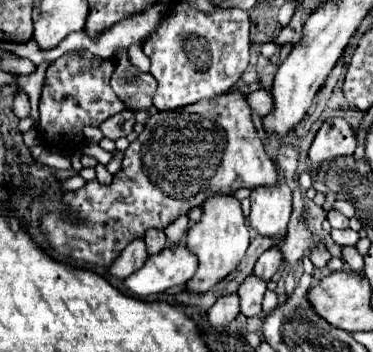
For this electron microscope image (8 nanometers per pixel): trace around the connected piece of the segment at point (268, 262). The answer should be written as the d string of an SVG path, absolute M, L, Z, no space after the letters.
M271 248L269 252L261 254L261 258L255 264L253 274L257 274L257 278L265 278L267 282L271 280L271 276L277 272L277 268L281 266L281 252L277 248Z

